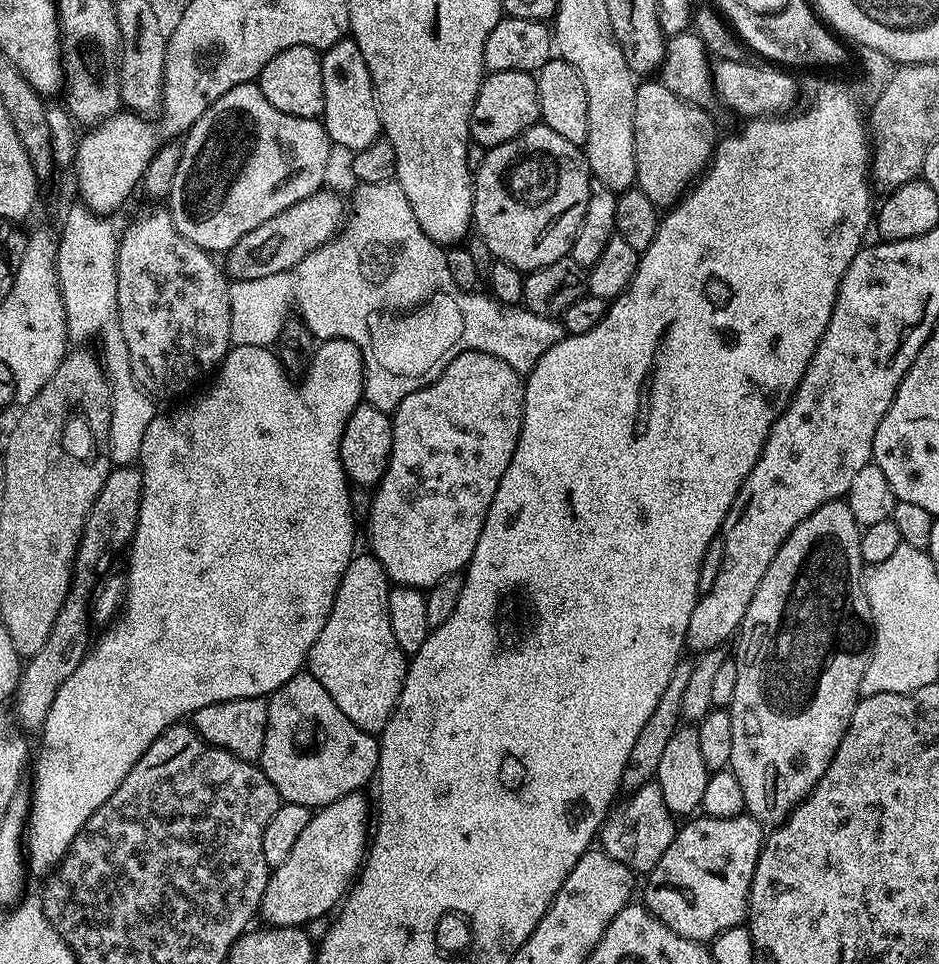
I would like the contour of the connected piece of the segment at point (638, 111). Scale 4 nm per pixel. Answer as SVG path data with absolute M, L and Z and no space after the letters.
M659 82L653 84L641 83L636 90L634 98L634 154L636 155L636 183L635 187L642 190L642 194L646 194L646 198L650 198L650 202L654 202L657 206L671 206L689 191L690 185L707 169L713 155L714 145L717 143L718 136L715 136L716 124L708 117L709 113L703 108L697 108L695 104L688 104L682 98L678 98L670 90L666 90L666 86Z

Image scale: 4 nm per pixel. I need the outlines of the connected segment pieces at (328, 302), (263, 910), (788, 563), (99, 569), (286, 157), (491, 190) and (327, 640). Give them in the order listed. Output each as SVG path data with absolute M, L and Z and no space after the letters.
M357 183L355 187L352 200L350 196L346 226L341 227L328 244L309 254L298 267L282 274L270 274L267 278L229 283L233 345L263 348L275 345L280 331L289 323L292 308L297 308L299 319L317 341L349 340L357 344L364 359L363 399L391 414L406 394L414 394L414 390L434 383L458 354L494 354L494 358L502 358L502 362L515 372L527 374L550 346L564 339L566 333L559 319L539 316L523 306L505 306L491 295L479 296L479 291L457 286L450 278L450 270L446 270L445 249L418 226L418 218L414 218L414 210L410 210L410 202L406 202L406 194L402 194L399 184Z
M363 791L346 794L338 798L338 802L319 809L310 822L306 822L286 862L271 869L258 913L265 925L273 928L305 926L312 919L327 917L343 901L357 879L370 843L368 800L364 795Z
M847 499L831 500L826 502L826 506L822 506L818 510L814 510L814 514L810 514L810 518L806 518L802 522L798 522L798 526L794 526L794 530L790 534L790 538L786 538L786 542L782 542L782 546L778 550L778 554L774 554L774 562L770 562L769 568L766 569L766 574L762 574L762 582L758 582L758 590L754 590L754 598L750 598L750 606L746 606L746 618L742 618L740 623L740 631L738 633L738 641L740 645L736 648L734 659L738 666L738 683L734 689L734 698L730 705L732 713L732 721L734 722L734 743L730 749L730 770L735 773L738 782L742 785L742 794L746 797L744 807L747 815L753 816L755 820L762 826L779 826L784 823L785 818L792 813L798 805L804 801L808 795L814 790L816 783L822 778L822 774L826 774L826 770L830 766L830 762L834 758L834 754L838 750L838 746L842 742L842 738L846 734L846 730L850 726L850 718L854 714L854 706L860 700L860 687L862 686L862 678L866 674L866 666L870 666L870 658L872 657L872 611L870 610L870 602L864 593L864 578L866 575L866 565L862 554L860 553L860 534L862 526L854 518L854 514L850 510Z
M116 466L108 473L106 482L90 510L90 514L84 523L84 529L80 535L80 541L76 547L76 559L72 565L72 587L68 590L68 596L62 602L62 610L58 610L58 618L54 618L54 626L50 630L50 638L42 645L38 654L27 657L20 673L20 681L16 687L14 703L16 702L15 719L19 727L24 730L28 728L43 729L46 722L46 714L50 714L50 706L54 706L54 694L58 694L58 686L78 670L84 657L90 651L90 640L88 644L88 616L90 620L90 597L97 591L98 585L109 575L112 563L116 555L123 553L132 543L132 535L138 526L138 510L142 498L142 486L144 485L144 473L136 466Z
M256 82L226 90L226 94L194 122L183 141L182 158L178 170L174 170L166 207L174 226L178 226L178 234L209 254L227 254L240 238L250 234L250 230L262 226L262 222L270 222L274 214L282 214L299 200L321 191L328 176L328 159L334 153L334 145L319 119L298 118L274 110Z
M543 122L535 124L533 128L526 129L522 134L510 138L510 142L502 142L498 146L487 149L482 163L482 170L474 173L474 187L472 189L472 223L474 232L485 239L486 244L497 260L504 260L510 266L520 269L527 274L535 268L550 266L550 262L558 262L565 259L572 251L572 243L582 226L582 218L586 214L586 202L590 202L590 186L593 182L592 171L588 168L588 159L583 154L581 145L574 142L566 142L566 138L560 137L555 130L550 130Z
M353 555L352 561L346 566L346 574L342 574L330 618L326 618L326 626L322 626L322 634L318 634L310 650L306 668L314 678L318 678L318 682L322 682L326 694L330 694L334 702L338 702L338 710L342 710L342 714L346 714L346 718L350 718L354 726L358 726L363 732L379 734L384 731L386 722L390 722L402 694L402 686L408 673L408 660L398 642L394 642L394 630L390 630L388 575L384 573L384 567L376 561L375 556L360 555Z

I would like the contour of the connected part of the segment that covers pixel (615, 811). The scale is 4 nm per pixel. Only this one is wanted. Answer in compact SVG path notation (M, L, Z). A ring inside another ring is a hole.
M654 782L643 784L629 796L632 797L625 804L617 803L609 812L598 833L598 844L606 855L631 868L633 873L647 874L658 866L662 854L670 850L670 842L674 842L678 831L678 820L666 806L662 790Z

